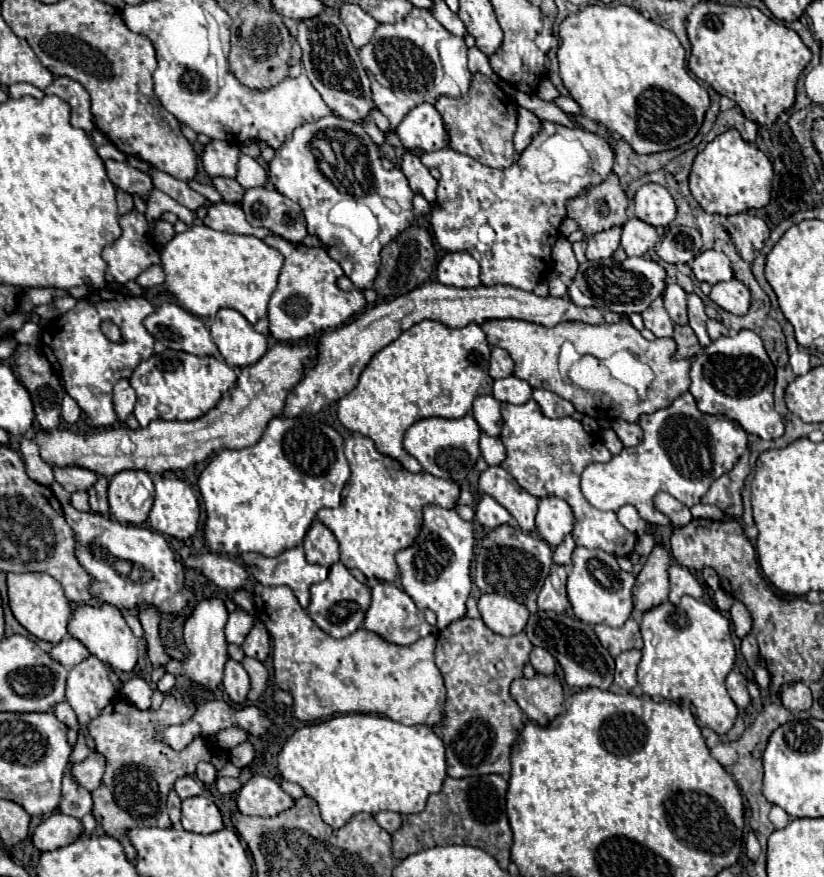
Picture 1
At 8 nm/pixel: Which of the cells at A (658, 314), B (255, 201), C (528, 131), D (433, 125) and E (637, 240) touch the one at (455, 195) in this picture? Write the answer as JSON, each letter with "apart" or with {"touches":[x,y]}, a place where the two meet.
{"A":"apart","B":"apart","C":{"touches":[533,137]},"D":{"touches":[436,149]},"E":"apart"}

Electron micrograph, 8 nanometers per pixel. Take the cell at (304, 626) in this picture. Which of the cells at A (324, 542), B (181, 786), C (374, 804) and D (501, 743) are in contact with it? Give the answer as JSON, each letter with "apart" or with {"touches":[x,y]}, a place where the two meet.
{"A":"apart","B":"apart","C":{"touches":[371,713]},"D":{"touches":[442,680]}}

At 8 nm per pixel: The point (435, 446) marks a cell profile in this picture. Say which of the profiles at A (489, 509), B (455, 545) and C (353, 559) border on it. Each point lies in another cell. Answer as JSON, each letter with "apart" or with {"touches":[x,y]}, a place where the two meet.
{"A":"apart","B":"apart","C":{"touches":[442,477]}}

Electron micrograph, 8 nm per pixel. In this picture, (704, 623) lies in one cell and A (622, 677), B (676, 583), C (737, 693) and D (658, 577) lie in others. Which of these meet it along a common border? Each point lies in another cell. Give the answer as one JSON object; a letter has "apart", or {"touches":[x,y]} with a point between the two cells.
{"A":{"touches":[637,666]},"B":{"touches":[684,595]},"C":{"touches":[729,694]},"D":{"touches":[653,607]}}

